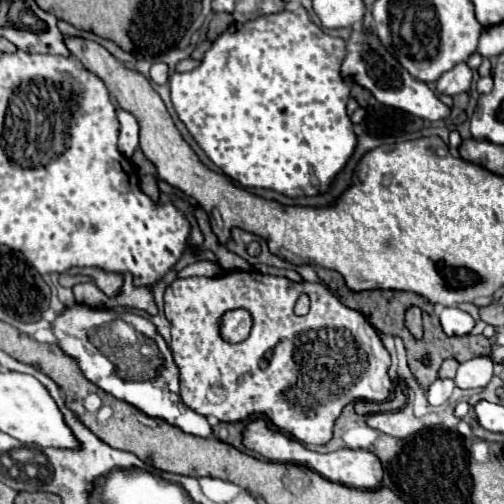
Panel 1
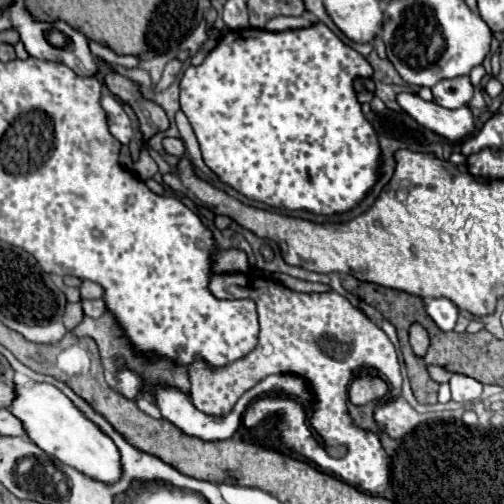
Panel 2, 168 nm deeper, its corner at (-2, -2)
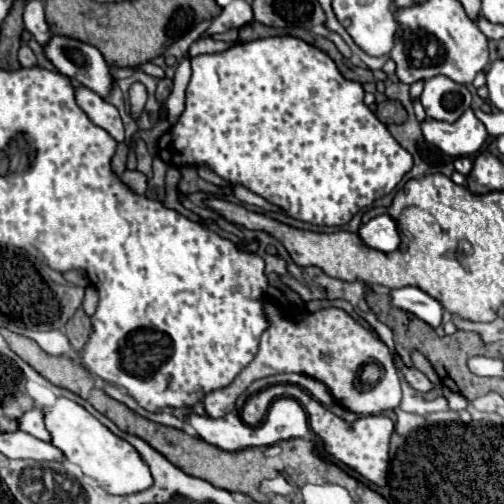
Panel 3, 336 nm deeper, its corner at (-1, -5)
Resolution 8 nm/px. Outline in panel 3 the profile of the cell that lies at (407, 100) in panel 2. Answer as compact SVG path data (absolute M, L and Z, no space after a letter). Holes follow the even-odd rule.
M467 109L455 123L427 119L421 123L421 129L427 143L439 147L445 155L451 157L475 155L489 135L485 125L475 117L471 109Z

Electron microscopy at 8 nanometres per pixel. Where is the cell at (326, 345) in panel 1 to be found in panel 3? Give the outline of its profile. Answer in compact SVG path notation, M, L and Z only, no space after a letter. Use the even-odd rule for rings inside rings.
M265 305L265 313L271 321L271 327L263 333L259 353L255 359L239 373L239 377L225 389L211 391L205 399L205 411L211 417L223 417L235 407L237 397L257 379L269 377L275 373L303 373L329 387L335 401L359 415L373 415L385 409L395 409L401 401L401 381L393 367L393 355L387 345L375 337L371 331L365 331L363 325L353 321L345 311L329 307L317 313L297 315L295 319L283 317L283 313L273 305ZM365 363L375 363L381 369L379 379L369 385L361 383L359 375Z

